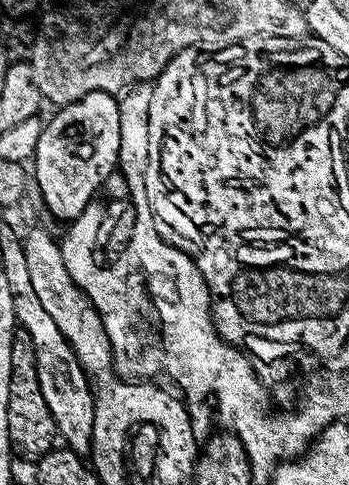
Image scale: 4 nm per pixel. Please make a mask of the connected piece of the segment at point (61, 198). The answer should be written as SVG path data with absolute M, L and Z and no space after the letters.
M92 92L83 99L56 109L57 112L41 129L35 153L37 185L42 188L45 207L61 222L72 222L84 207L98 195L108 176L118 167L121 155L121 105L112 92Z

